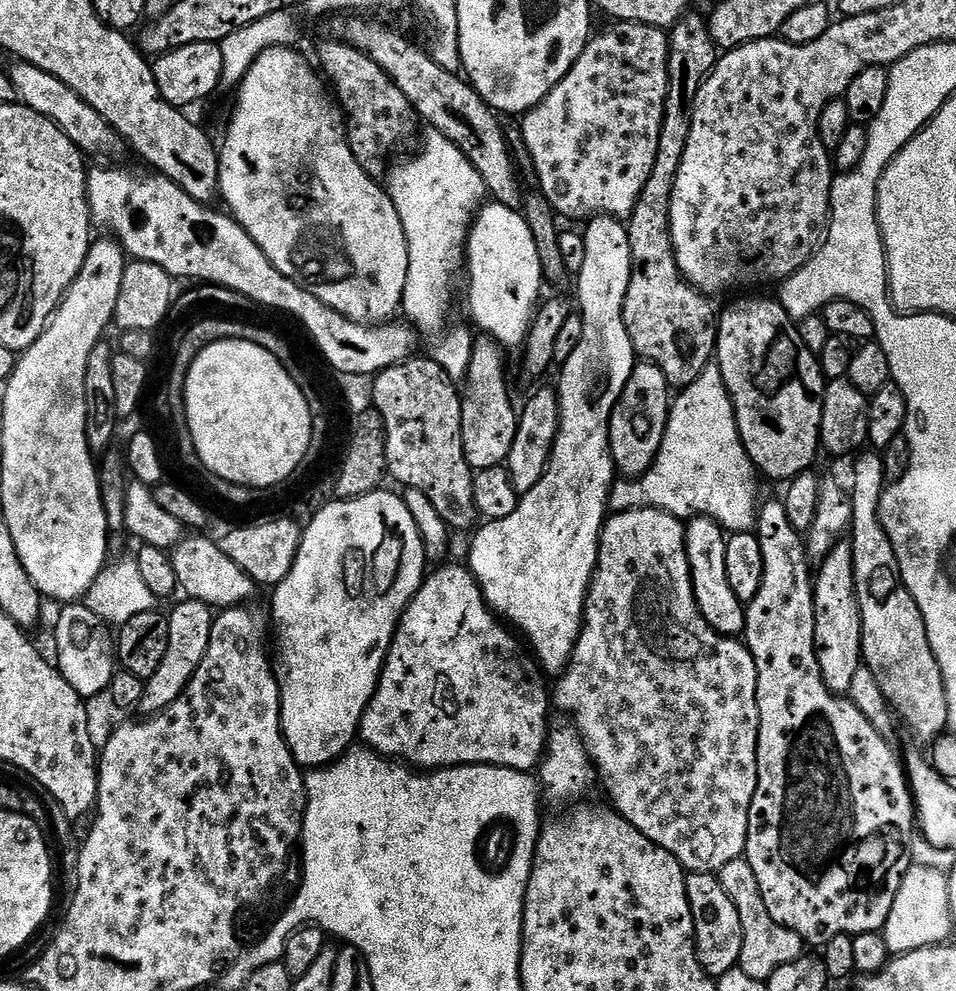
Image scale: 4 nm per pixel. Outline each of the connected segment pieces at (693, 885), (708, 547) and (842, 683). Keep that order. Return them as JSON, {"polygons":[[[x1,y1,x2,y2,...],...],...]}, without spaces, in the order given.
{"polygons":[[[688,872,683,877,684,898,688,903,690,917,690,936,694,941,694,960,701,969,719,974,728,971,738,960,734,947,734,937,738,932,736,911,726,892,722,890,719,879,706,872]],[[709,516,691,517,684,529,684,552,688,556,688,573,692,576,692,594,696,599,698,610,715,632,736,638,743,633,746,608,730,590,730,584,726,578,724,557,718,551,723,549,725,539,725,529]],[[840,542,819,561,820,573,815,573,812,586,812,610,814,612,814,646,820,676,831,692,847,694,854,670,862,666,860,647,860,611,854,586,852,550]]]}

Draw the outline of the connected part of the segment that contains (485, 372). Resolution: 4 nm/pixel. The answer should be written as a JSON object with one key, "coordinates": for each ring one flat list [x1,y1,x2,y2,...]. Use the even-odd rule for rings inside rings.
{"coordinates":[[489,337,475,339,467,373,460,386,459,440,463,460,472,471,495,468,507,461,519,424,504,382,503,351]]}

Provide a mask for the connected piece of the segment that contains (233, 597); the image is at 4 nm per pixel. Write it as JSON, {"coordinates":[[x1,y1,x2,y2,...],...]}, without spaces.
{"coordinates":[[200,534,189,535,171,549,170,555,176,588,180,592,184,591,184,594,195,594,194,598,198,602,223,610,243,605,251,598,253,580,238,565,230,562,230,558,226,558,215,539,203,540]]}

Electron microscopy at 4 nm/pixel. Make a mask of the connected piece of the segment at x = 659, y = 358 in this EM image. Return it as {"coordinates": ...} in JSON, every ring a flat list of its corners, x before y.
{"coordinates":[[685,15,670,30,670,47,668,50,668,99,664,102,664,125,660,131,660,145,656,155,656,164,652,168,650,178,644,187,644,193,636,204,632,215,627,217,626,231,630,242,632,255,632,273,624,299,624,326,630,338,632,348,641,361,654,364,664,375,665,381,672,384,676,390,683,390,702,374,702,370,713,359,716,351,716,329,714,327,714,312,707,299,697,292,687,280,681,276,672,257,672,241,668,239,668,198,672,195,672,182,684,153,688,137,688,121,692,97,700,88,702,77,711,72,712,65,718,59,706,25,705,17]]}

